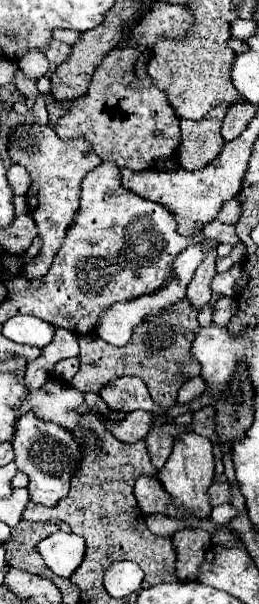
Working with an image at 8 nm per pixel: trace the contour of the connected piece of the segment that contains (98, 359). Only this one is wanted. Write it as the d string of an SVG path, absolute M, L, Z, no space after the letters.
M187 299L181 303L173 305L165 315L149 319L141 323L135 333L131 343L125 347L99 347L99 339L95 335L81 335L79 345L79 361L81 369L79 373L71 379L71 385L75 385L79 391L95 391L123 375L135 375L145 381L151 399L159 407L175 407L177 405L177 391L185 381L191 377L199 375L201 365L191 359L191 341L199 333L199 321L197 321L197 311L189 305Z

